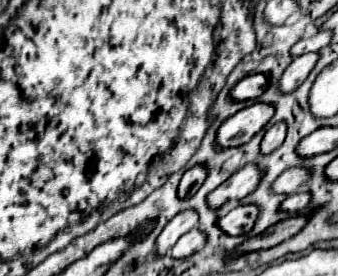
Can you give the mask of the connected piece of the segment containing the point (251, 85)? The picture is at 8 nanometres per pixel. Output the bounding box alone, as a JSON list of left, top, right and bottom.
[233,73,269,101]

